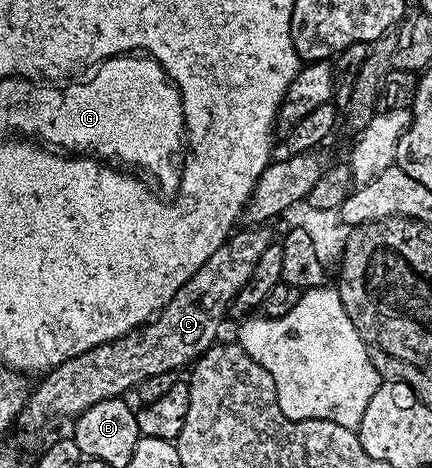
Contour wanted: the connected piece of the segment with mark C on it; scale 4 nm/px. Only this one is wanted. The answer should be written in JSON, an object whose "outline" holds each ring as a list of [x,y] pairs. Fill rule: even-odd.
{"outline":[[[249,225],[246,231],[234,230],[233,234],[226,239],[211,257],[192,277],[186,281],[175,293],[173,300],[162,311],[157,312],[149,322],[138,327],[137,330],[127,333],[110,343],[95,345],[95,349],[87,349],[87,353],[79,353],[79,357],[71,357],[63,361],[52,371],[44,376],[41,384],[34,386],[29,393],[29,402],[17,417],[16,426],[25,431],[41,431],[44,427],[52,425],[56,419],[76,420],[91,405],[95,405],[104,399],[124,396],[124,391],[132,392],[137,384],[142,383],[147,377],[155,377],[159,373],[168,371],[180,372],[180,367],[188,368],[200,359],[201,354],[214,343],[218,342],[221,331],[221,322],[225,314],[230,314],[233,298],[247,285],[251,273],[255,273],[255,265],[259,265],[259,257],[263,249],[267,249],[275,242],[272,226]]]}

